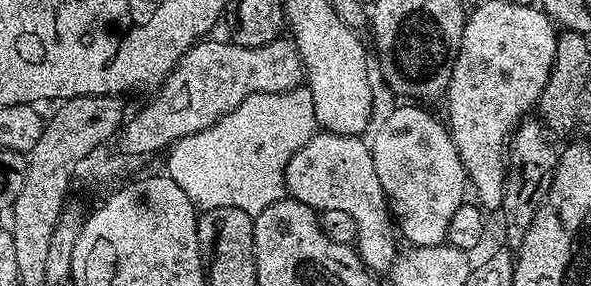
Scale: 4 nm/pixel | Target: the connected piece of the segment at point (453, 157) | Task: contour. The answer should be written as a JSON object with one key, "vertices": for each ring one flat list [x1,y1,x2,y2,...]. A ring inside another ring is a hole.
{"vertices":[[401,104,381,122,377,131,372,131,371,149,375,160,375,172,379,172,379,184,383,184,383,192,388,198,396,229,414,246,439,245,449,237,451,216,455,216,455,208,466,201,467,179,461,163,459,152,453,143,453,135,449,133,446,123,441,122,433,114,420,110,417,104]]}

